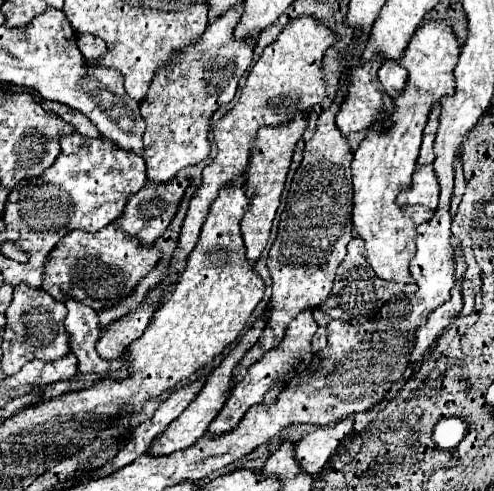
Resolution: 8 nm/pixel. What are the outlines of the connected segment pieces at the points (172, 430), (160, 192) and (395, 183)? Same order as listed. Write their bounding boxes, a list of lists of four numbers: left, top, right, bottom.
[[148,314,268,458],[116,178,190,246],[352,20,460,284]]

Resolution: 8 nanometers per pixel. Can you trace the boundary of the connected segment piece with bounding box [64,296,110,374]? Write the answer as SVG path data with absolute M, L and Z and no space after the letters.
M70 296L66 300L66 308L68 308L68 318L64 324L72 338L70 348L72 354L78 358L78 370L82 374L108 374L110 364L102 360L94 348L100 338L98 314L92 308L72 300Z

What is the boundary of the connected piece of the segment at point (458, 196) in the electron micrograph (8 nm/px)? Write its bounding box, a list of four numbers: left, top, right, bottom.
[450,160,466,216]

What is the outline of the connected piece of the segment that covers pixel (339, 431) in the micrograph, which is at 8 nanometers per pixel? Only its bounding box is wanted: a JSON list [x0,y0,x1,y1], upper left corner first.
[296,418,354,474]

